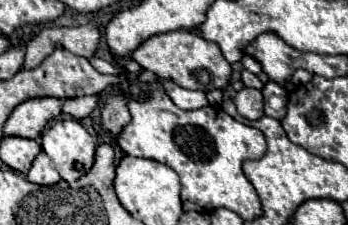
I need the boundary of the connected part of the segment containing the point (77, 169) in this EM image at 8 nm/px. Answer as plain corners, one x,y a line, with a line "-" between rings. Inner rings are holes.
71,117
47,125
41,135
41,147
53,161
61,179
69,183
77,181
93,167
95,141
87,129

